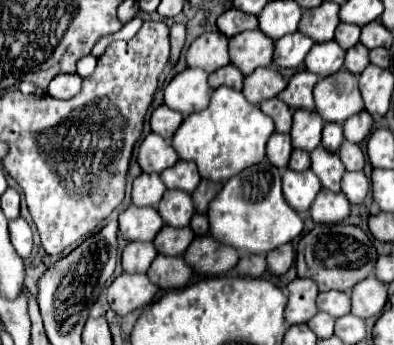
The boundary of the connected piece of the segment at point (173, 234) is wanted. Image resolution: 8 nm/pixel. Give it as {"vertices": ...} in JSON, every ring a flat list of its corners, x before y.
{"vertices":[[164,225,164,229,160,229,160,233,154,239,154,245,162,255,182,255,192,243,192,239,194,231,190,227]]}

